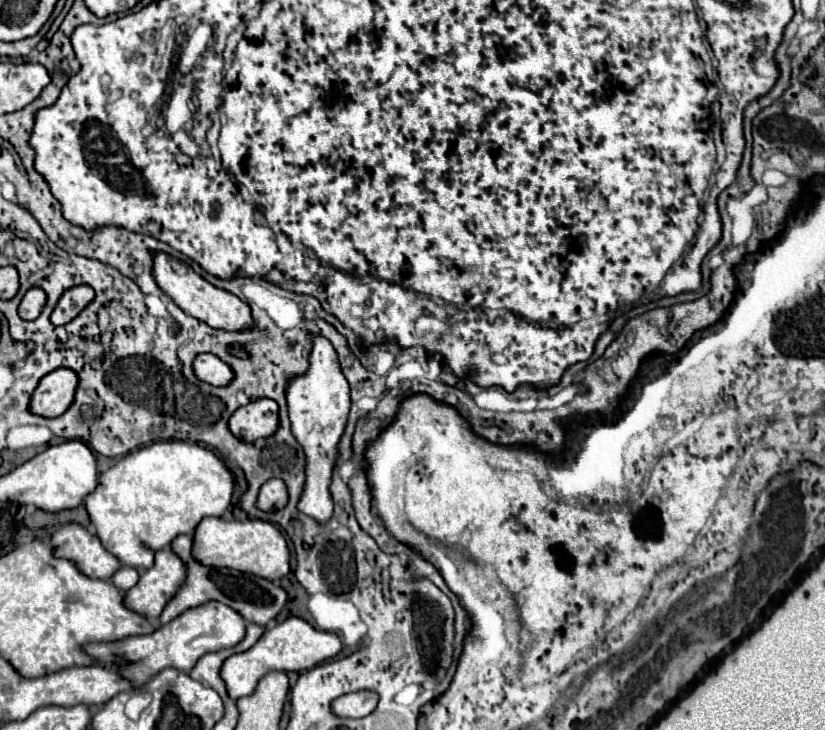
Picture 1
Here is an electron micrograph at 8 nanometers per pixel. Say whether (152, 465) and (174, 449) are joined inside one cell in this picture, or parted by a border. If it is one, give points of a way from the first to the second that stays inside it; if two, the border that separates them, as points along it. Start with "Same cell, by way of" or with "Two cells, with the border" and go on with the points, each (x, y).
Same cell, by way of (164, 460)

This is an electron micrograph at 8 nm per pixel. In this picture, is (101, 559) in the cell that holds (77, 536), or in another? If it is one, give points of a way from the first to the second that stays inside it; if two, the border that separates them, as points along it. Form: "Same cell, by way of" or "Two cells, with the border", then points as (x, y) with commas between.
Same cell, by way of (96, 565)

